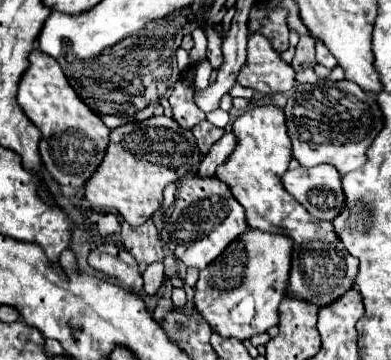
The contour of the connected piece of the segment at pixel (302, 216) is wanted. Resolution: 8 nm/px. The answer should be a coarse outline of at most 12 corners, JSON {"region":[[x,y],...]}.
{"region":[[282,109],[234,121],[216,177],[248,227],[294,241],[288,291],[318,307],[354,287],[332,223],[286,193]]}

